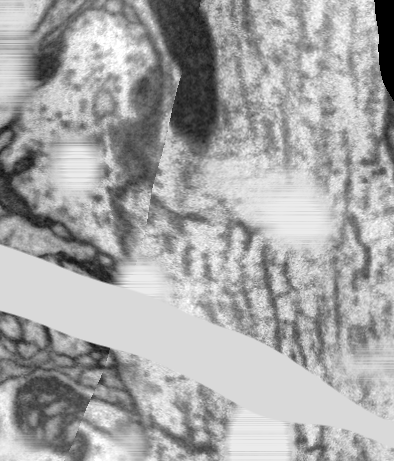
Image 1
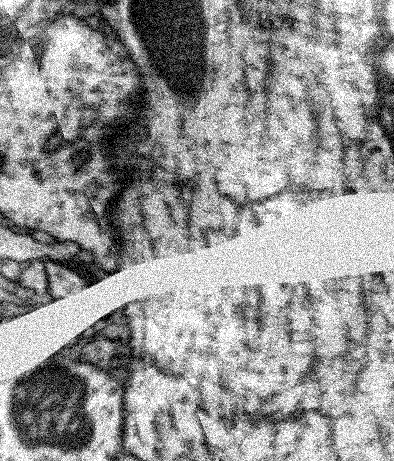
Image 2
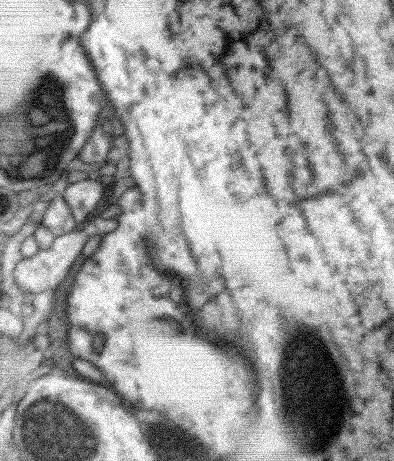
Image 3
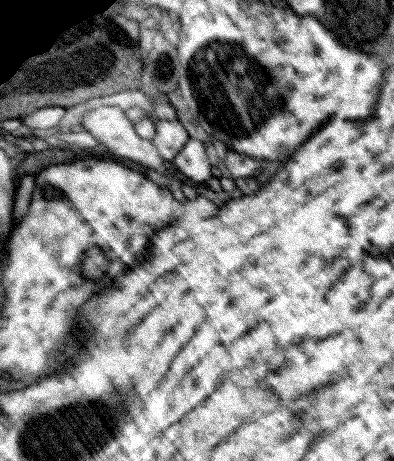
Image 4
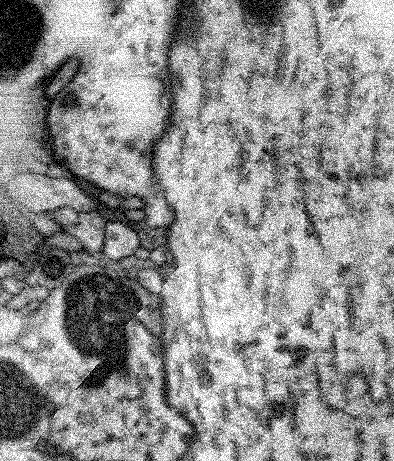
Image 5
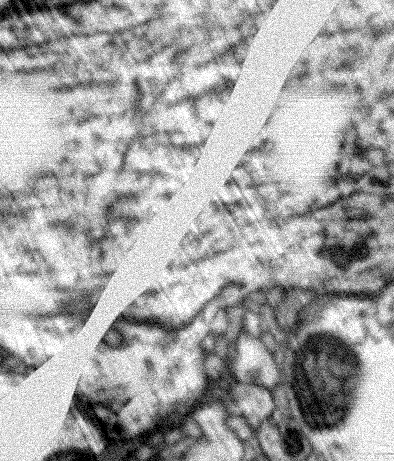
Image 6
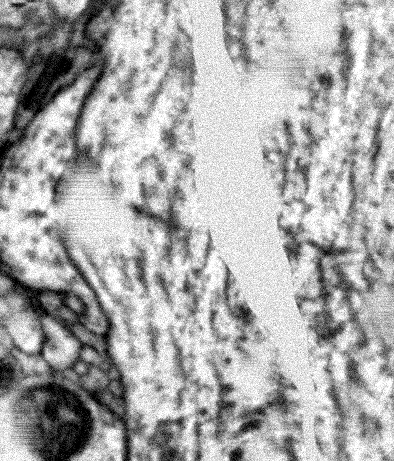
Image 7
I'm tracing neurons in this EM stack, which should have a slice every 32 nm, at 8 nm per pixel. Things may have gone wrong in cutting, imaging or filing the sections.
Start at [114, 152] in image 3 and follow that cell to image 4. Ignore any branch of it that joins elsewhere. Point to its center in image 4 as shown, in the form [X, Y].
[250, 186]

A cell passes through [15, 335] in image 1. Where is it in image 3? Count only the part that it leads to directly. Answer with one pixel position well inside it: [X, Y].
[43, 237]

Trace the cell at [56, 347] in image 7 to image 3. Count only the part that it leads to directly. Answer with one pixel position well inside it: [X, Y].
[81, 195]

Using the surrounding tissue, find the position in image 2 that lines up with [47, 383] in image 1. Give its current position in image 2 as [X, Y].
[48, 373]

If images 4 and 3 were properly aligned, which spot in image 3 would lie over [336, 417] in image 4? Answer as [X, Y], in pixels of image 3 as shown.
[368, 139]

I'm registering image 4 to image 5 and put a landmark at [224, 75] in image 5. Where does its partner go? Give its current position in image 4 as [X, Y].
[132, 333]

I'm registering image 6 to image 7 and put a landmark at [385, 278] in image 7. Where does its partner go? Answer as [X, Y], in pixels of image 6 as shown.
[169, 40]

